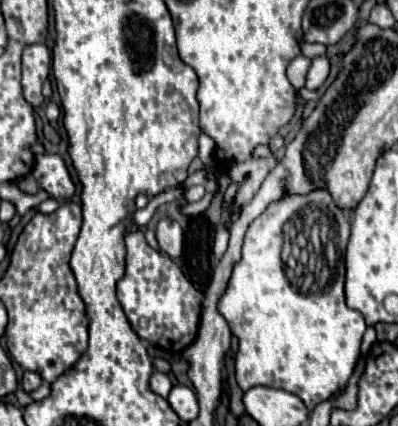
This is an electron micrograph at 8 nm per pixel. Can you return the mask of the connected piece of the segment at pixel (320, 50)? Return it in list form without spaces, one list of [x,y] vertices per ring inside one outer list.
[[[303,42],[303,44],[301,44],[301,54],[303,54],[305,58],[317,58],[317,56],[323,56],[323,54],[325,54],[325,46],[323,46],[323,44]]]

